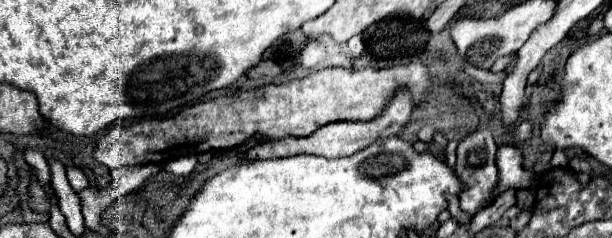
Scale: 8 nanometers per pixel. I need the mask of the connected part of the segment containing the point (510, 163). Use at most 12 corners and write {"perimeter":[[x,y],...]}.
{"perimeter":[[504,144],[496,154],[498,186],[528,188],[532,174],[522,168],[522,150]]}

